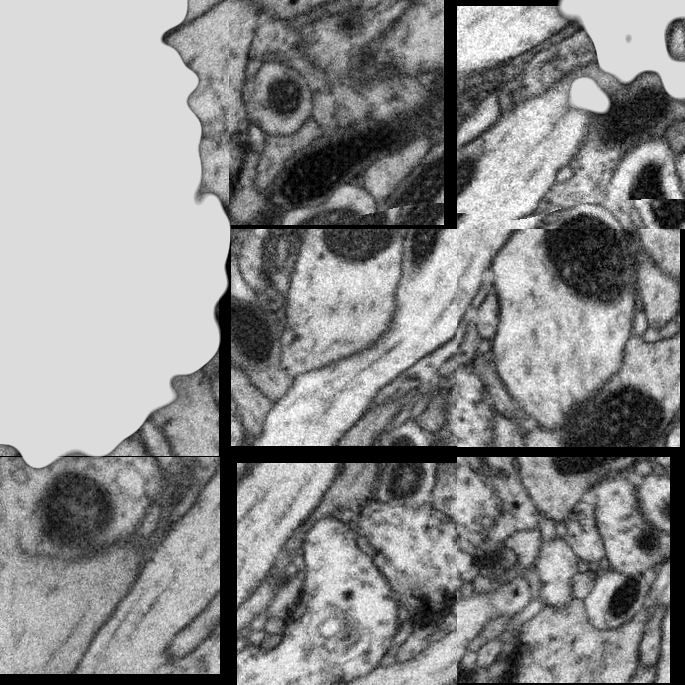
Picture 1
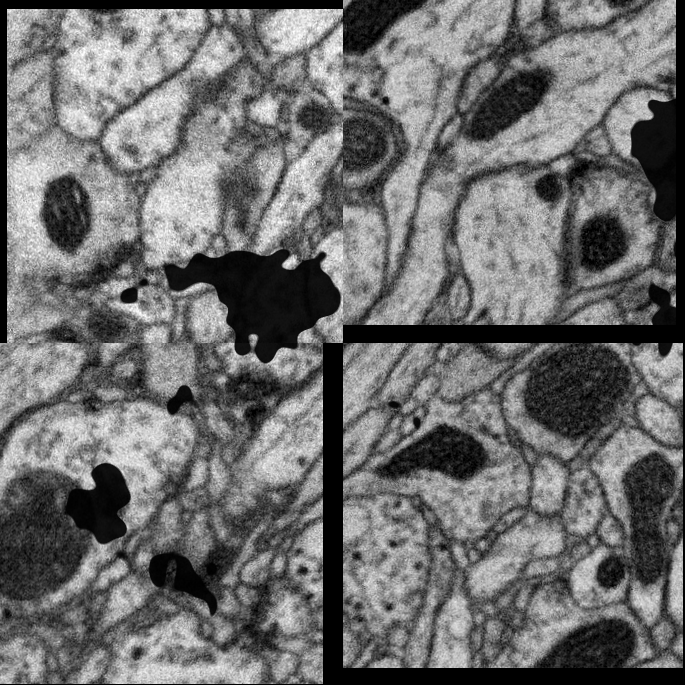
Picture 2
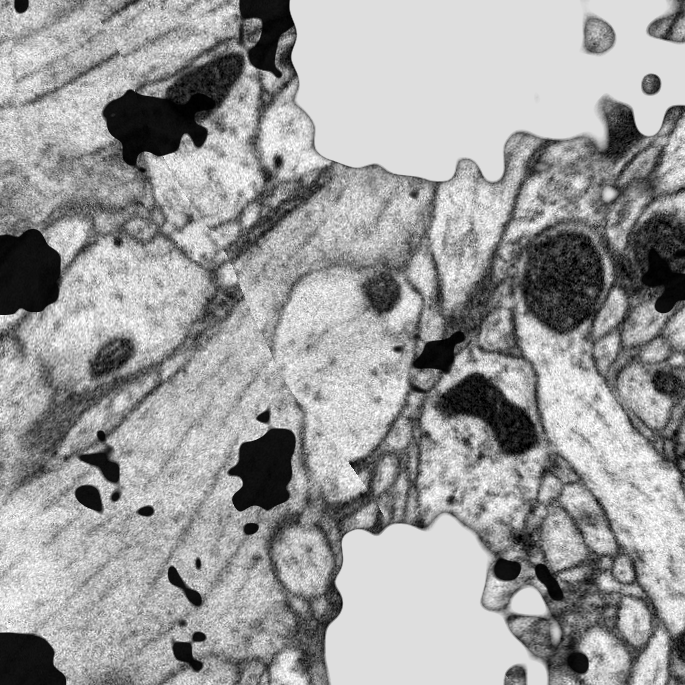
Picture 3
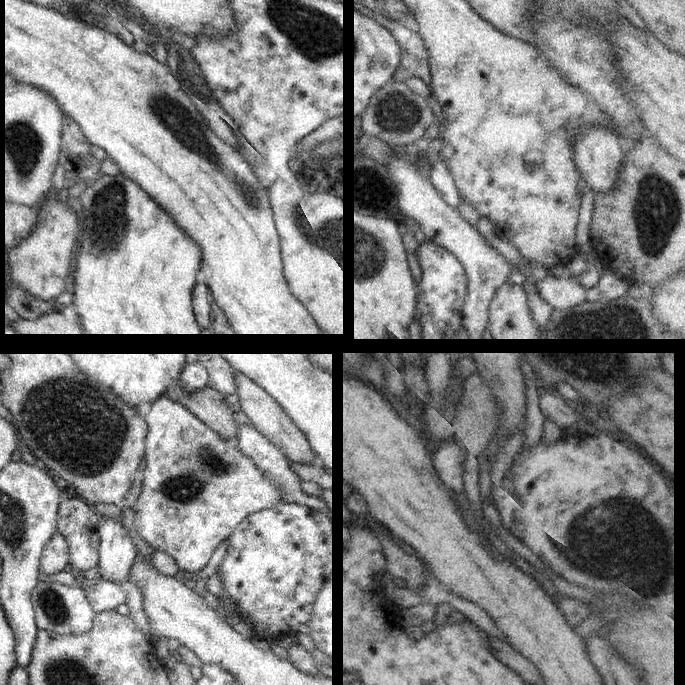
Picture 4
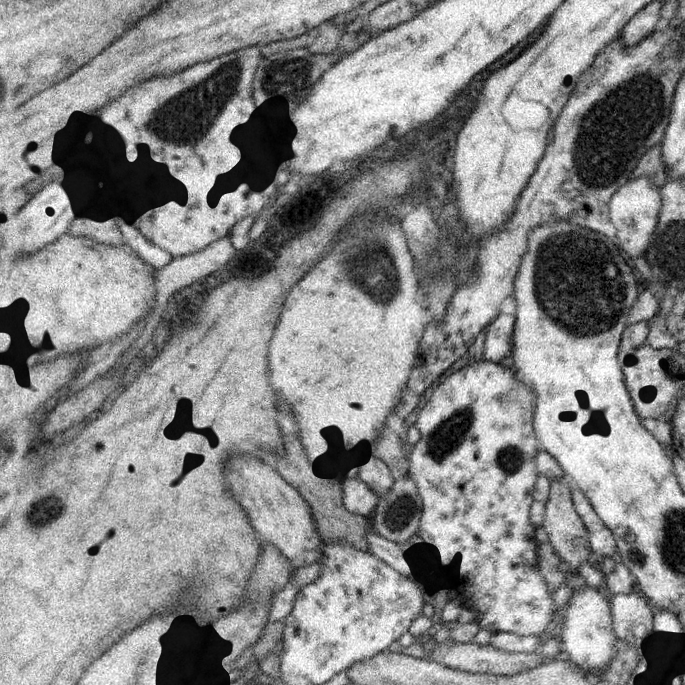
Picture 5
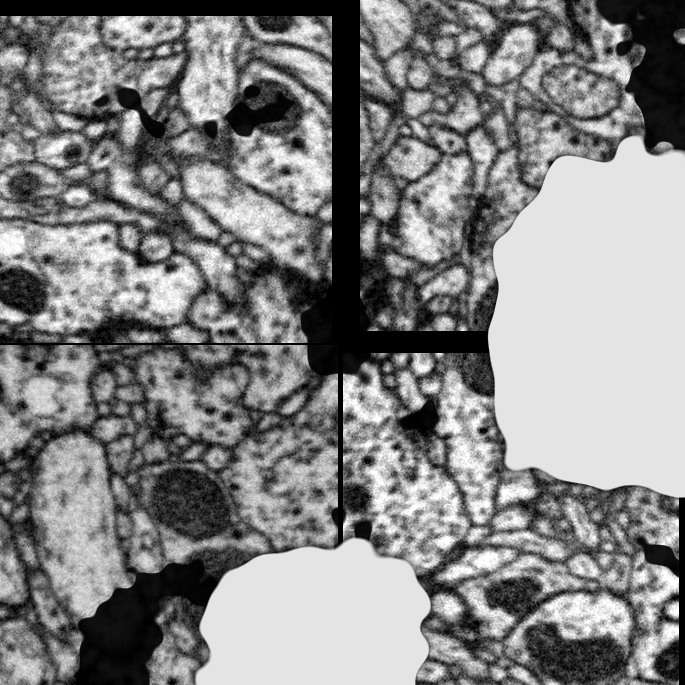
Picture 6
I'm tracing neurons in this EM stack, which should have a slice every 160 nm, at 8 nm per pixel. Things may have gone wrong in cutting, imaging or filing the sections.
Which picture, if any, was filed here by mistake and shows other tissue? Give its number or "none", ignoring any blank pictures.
6

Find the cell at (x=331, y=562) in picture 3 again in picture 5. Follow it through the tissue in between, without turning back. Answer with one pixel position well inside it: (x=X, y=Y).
(x=280, y=512)

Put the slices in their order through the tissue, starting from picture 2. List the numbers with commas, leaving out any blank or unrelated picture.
2, 4, 1, 5, 3

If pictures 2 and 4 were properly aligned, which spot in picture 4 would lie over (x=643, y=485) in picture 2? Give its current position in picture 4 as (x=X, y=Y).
(x=18, y=516)

